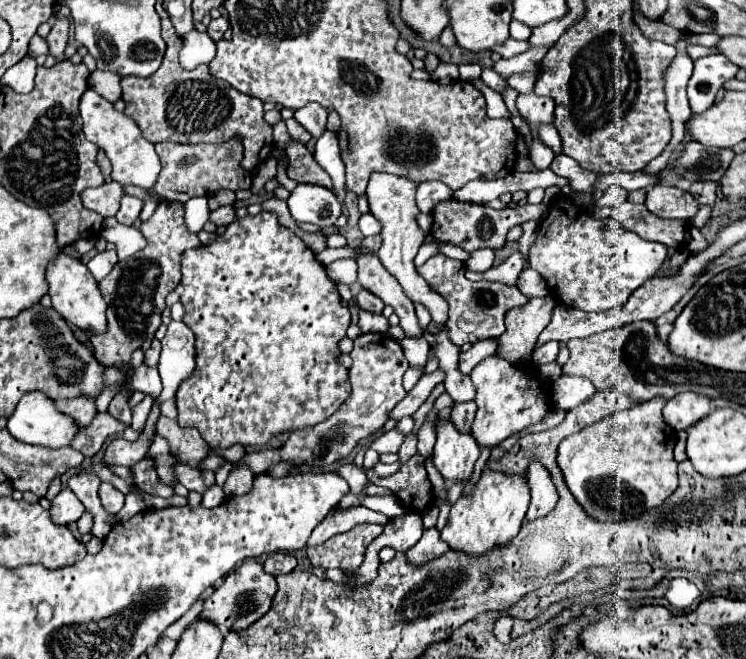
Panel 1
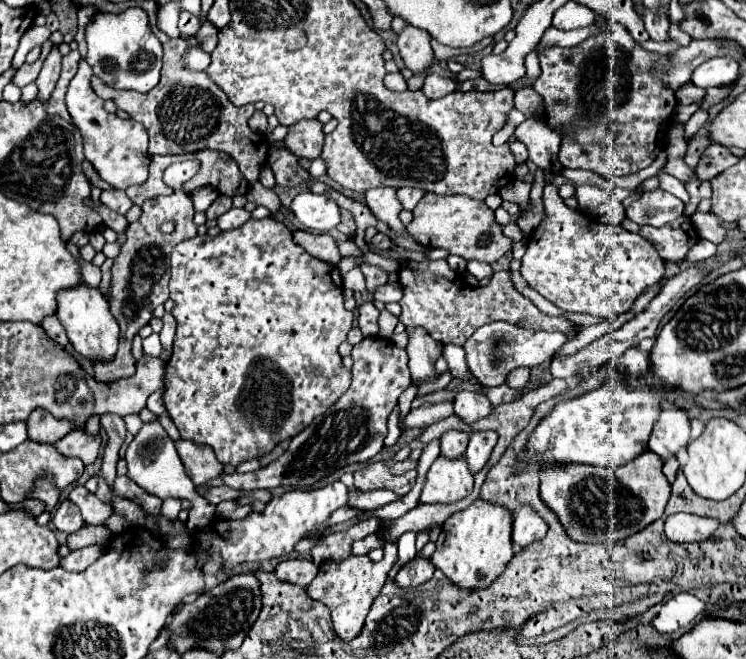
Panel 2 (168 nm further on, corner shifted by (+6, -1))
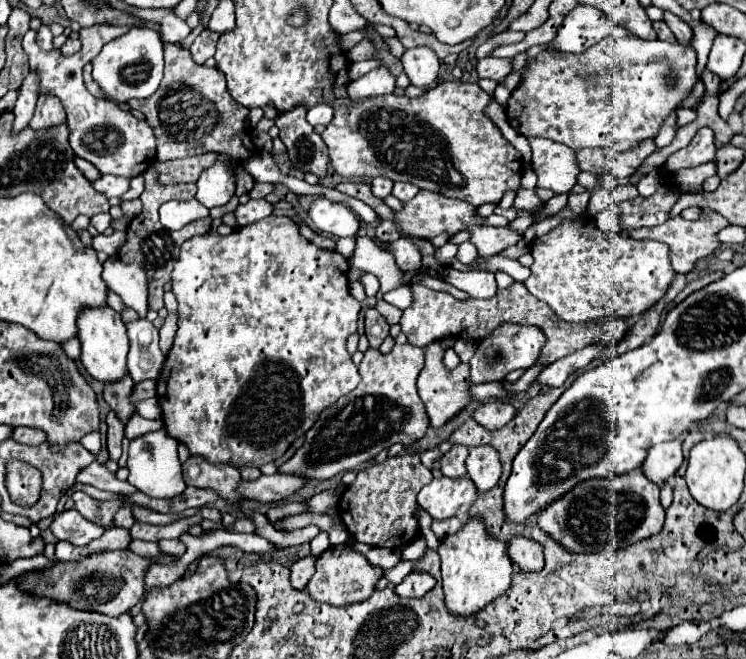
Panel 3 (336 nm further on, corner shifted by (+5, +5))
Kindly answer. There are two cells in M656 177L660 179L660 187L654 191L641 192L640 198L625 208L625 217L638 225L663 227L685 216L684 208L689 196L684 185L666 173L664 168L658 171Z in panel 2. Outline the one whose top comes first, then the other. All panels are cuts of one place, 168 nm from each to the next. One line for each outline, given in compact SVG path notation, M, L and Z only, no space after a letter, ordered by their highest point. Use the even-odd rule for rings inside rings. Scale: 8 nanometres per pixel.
M664 168L658 171L656 177L660 179L660 189L667 191L667 193L671 193L675 197L678 197L678 199L682 200L683 203L688 203L688 192L686 192L686 188L680 182L680 180L676 179L676 177L673 177L673 175L666 173Z
M658 188L641 194L637 201L625 208L625 217L634 223L663 227L685 216L685 203L671 193Z

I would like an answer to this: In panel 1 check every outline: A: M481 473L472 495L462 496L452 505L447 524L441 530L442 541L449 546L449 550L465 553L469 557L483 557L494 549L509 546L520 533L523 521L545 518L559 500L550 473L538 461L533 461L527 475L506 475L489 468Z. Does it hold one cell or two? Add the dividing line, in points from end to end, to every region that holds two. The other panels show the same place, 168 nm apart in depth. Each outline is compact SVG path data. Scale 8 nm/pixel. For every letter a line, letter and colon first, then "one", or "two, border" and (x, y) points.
A: two, border (526, 475), (526, 485), (529, 490), (530, 499), (524, 516), (525, 520)

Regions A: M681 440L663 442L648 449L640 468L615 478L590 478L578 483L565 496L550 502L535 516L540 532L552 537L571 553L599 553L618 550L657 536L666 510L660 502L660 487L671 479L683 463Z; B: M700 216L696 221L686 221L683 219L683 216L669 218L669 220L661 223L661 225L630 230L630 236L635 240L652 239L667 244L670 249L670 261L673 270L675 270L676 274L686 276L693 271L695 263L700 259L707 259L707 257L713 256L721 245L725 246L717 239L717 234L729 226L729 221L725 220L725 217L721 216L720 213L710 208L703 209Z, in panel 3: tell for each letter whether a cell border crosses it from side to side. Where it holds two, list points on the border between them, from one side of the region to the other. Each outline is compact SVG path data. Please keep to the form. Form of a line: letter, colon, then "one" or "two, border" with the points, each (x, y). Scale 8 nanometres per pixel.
A: two, border (640, 467), (644, 475), (659, 487)
B: one

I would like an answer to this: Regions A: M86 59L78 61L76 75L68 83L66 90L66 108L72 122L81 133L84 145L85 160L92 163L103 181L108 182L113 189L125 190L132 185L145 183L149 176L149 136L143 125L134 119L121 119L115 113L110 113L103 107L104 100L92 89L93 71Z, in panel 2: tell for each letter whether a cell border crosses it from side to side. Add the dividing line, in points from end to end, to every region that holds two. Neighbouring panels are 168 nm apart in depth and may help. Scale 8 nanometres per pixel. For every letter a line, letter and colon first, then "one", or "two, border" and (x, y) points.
A: one

